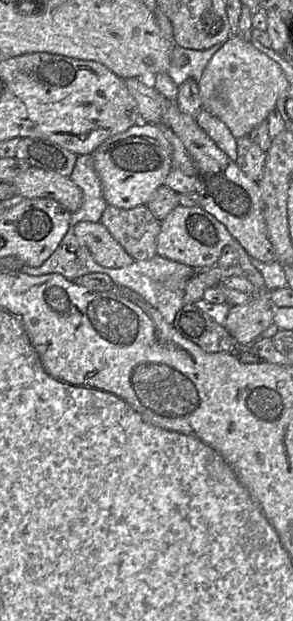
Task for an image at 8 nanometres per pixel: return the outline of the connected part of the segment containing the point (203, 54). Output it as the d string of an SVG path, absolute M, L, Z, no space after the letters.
M216 44L206 50L193 50L175 45L167 74L178 86L189 78L198 82L210 59L220 46L221 44Z

